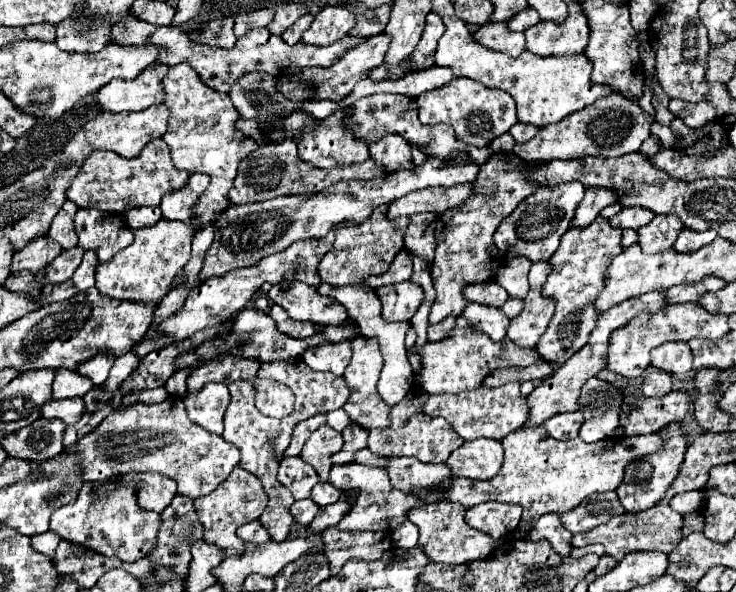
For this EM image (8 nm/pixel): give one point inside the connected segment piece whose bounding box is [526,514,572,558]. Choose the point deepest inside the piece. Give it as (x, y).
(549, 527)

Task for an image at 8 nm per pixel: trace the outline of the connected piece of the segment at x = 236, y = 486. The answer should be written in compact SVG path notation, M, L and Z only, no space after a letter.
M236 466L234 472L214 492L194 500L198 518L204 526L204 542L218 546L222 552L242 550L244 542L236 536L236 528L260 518L260 514L266 508L266 502L268 502L268 496L264 494L260 480L254 474L242 470L242 466Z

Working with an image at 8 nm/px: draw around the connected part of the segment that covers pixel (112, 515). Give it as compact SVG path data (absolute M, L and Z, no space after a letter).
M84 482L78 498L72 504L60 506L50 518L50 530L64 540L86 546L98 554L116 556L124 562L134 562L148 554L156 544L156 530L160 526L160 514L142 510L134 498L134 490L118 486L114 494L94 494L94 484Z

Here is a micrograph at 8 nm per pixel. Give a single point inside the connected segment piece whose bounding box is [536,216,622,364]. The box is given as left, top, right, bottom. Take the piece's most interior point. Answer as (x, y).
(579, 266)

